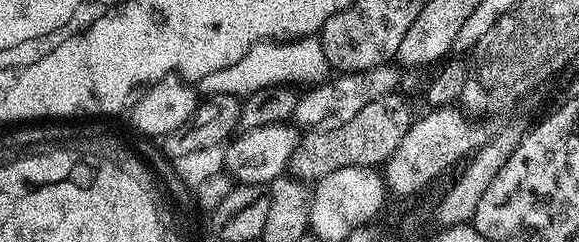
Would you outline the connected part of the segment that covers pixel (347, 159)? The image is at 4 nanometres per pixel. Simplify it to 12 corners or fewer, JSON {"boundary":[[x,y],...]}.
{"boundary":[[394,92],[333,131],[304,132],[290,176],[382,166],[413,120]]}

